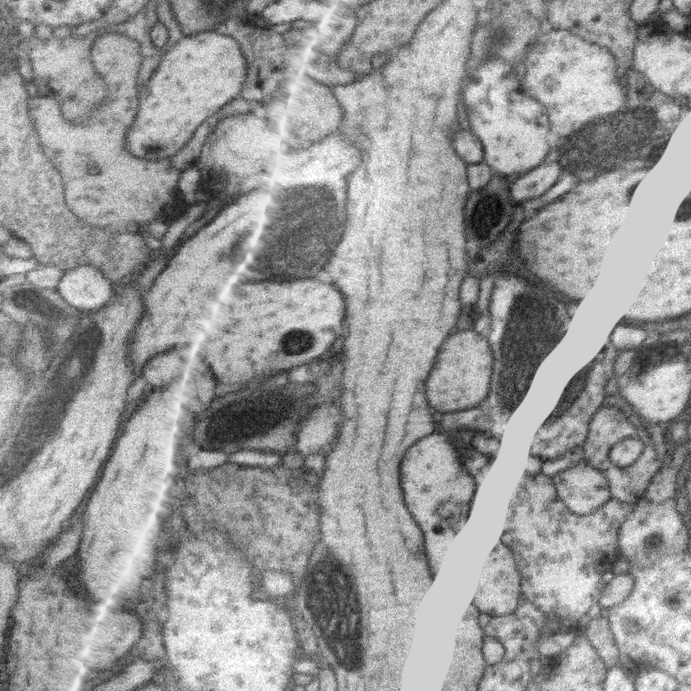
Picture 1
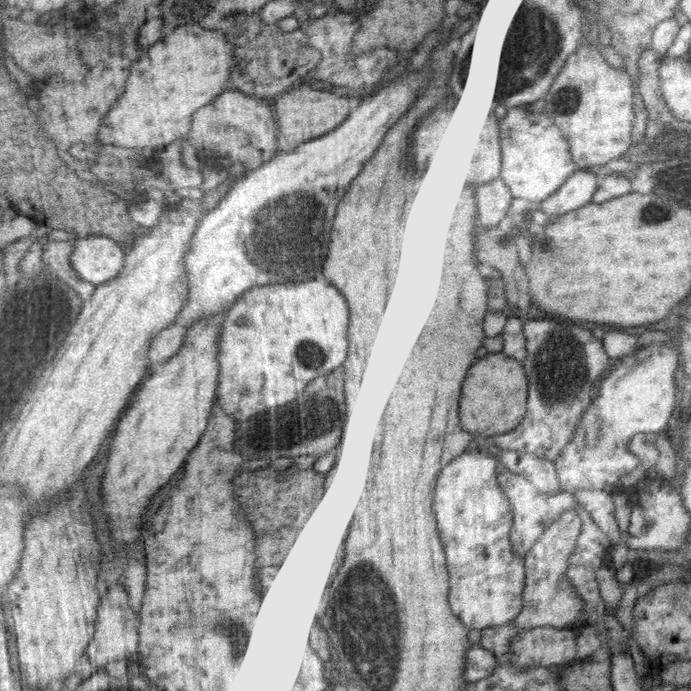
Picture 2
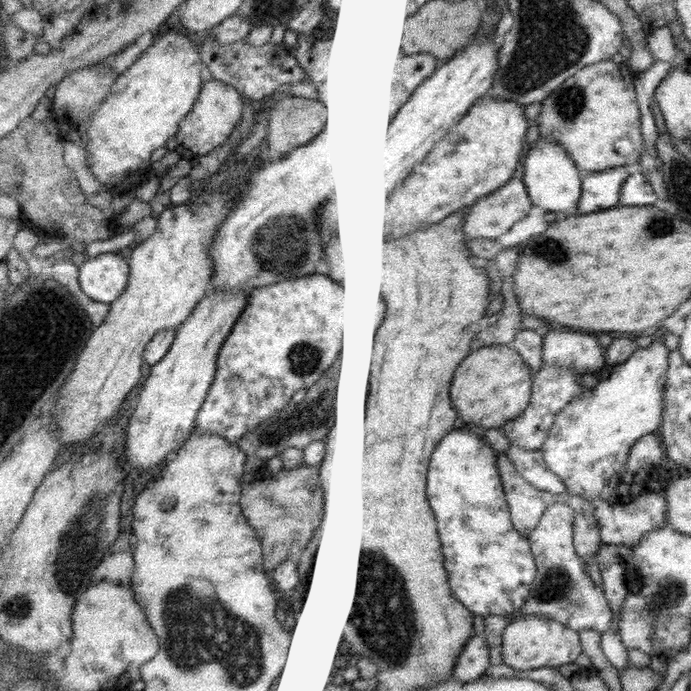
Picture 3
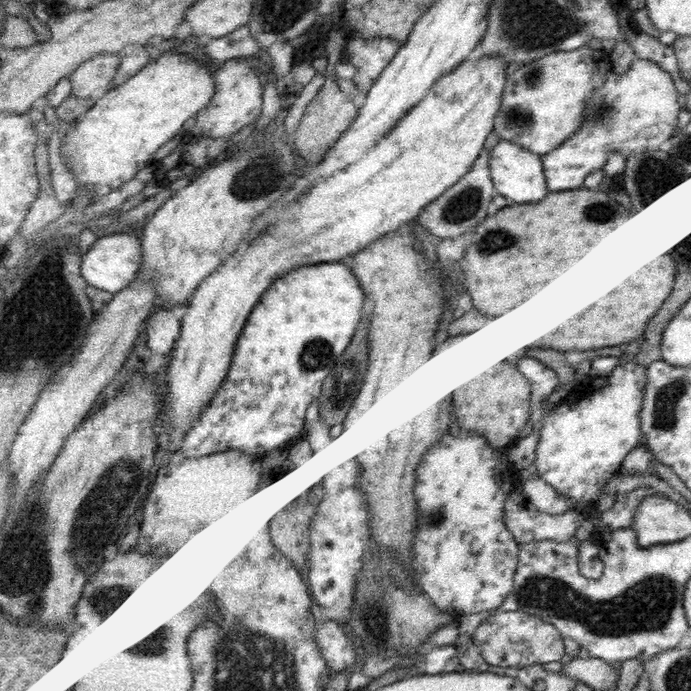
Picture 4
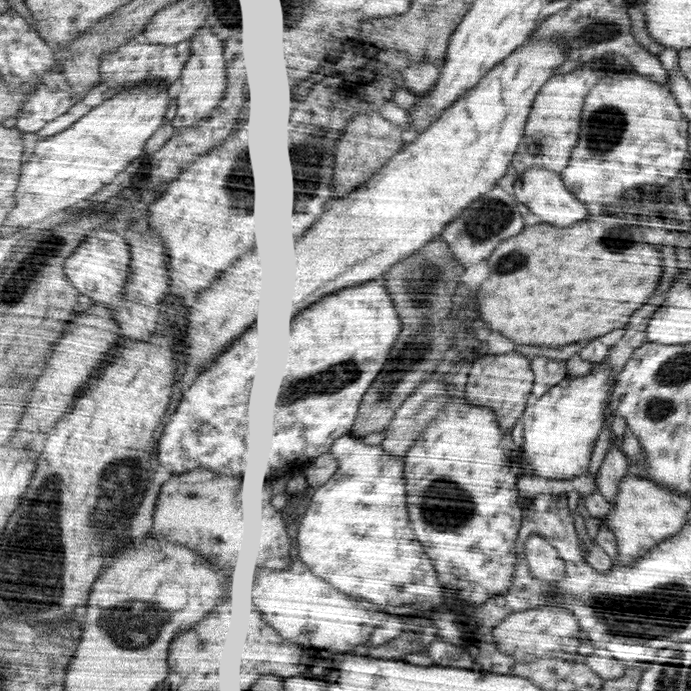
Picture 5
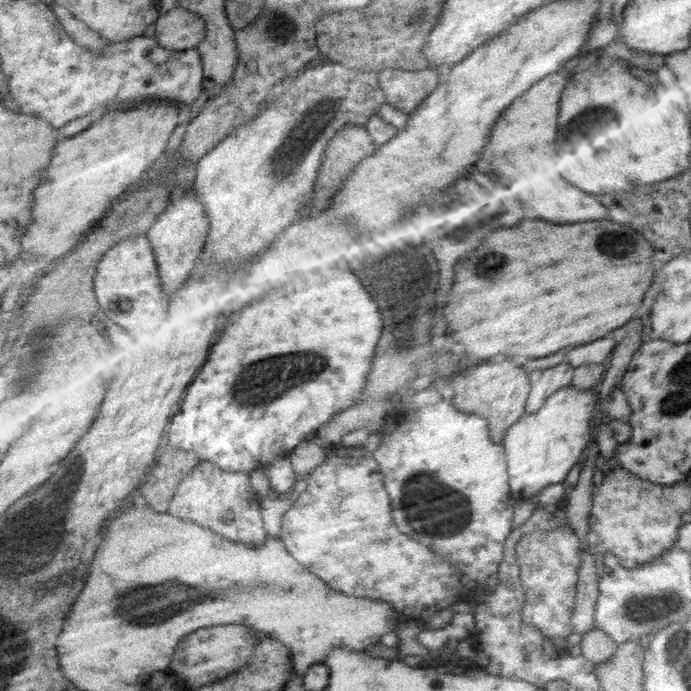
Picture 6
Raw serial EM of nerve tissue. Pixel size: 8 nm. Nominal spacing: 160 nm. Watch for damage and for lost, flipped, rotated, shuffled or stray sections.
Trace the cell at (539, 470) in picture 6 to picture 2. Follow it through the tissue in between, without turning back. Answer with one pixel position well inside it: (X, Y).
(643, 395)

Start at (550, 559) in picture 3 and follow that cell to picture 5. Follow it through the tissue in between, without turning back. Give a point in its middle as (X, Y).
(641, 610)

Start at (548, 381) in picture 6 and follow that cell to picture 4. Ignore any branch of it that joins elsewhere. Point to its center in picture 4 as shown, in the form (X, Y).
(544, 381)

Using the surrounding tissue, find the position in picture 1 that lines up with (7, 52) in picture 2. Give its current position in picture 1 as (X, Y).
(25, 63)

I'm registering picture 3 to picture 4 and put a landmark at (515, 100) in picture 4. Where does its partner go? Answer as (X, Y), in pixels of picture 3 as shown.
(550, 120)

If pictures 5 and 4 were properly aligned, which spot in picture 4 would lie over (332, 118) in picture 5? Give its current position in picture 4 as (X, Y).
(311, 114)

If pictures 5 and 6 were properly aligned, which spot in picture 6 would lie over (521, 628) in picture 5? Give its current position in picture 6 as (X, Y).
(520, 623)

